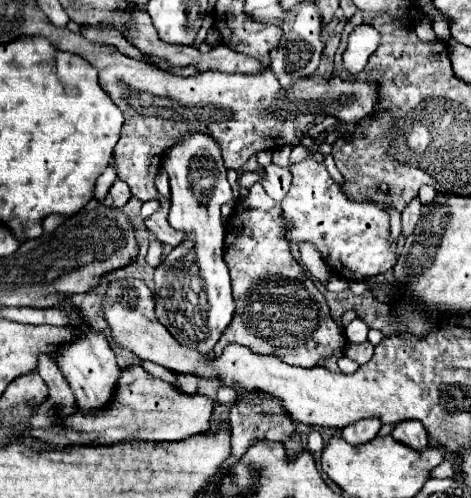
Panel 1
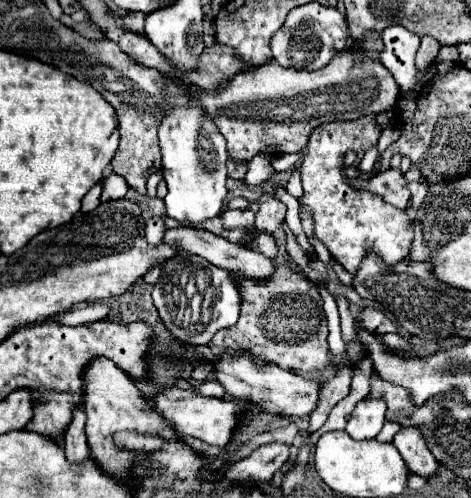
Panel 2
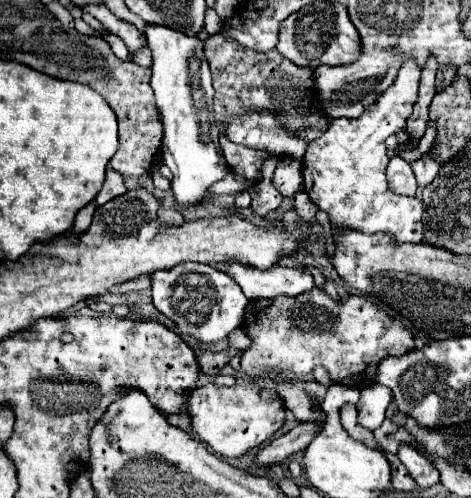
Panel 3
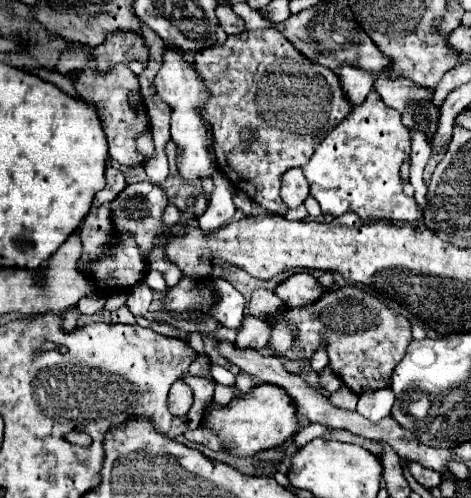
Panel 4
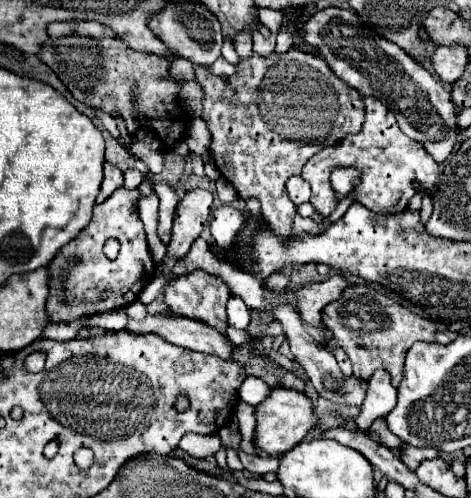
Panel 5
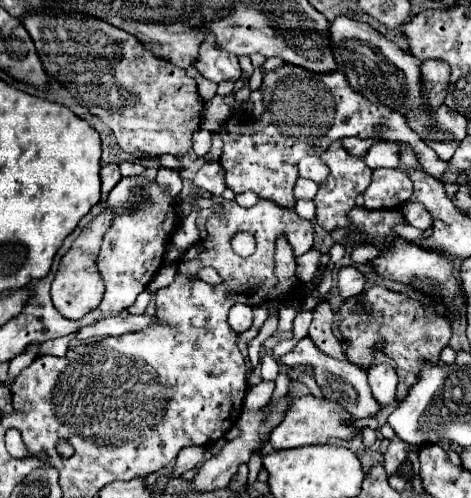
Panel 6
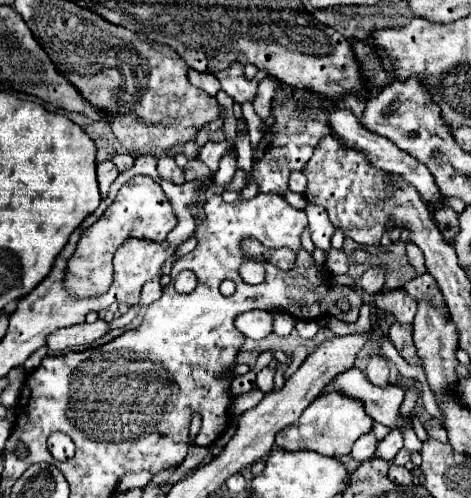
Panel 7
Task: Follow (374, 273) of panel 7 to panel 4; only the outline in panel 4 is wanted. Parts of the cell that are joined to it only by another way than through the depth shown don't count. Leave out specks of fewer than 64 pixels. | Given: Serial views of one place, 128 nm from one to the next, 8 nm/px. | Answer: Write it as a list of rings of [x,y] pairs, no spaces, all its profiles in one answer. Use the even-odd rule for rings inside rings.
[[[296,272],[274,288],[274,294],[286,306],[310,304],[310,302],[318,300],[318,296],[322,296],[322,292],[324,290],[316,284],[316,278],[312,274],[306,274],[306,272]],[[318,348],[318,352],[316,352],[316,354],[312,356],[312,360],[310,360],[310,366],[312,366],[314,372],[322,372],[322,368],[328,366],[328,356],[326,356],[324,348]]]

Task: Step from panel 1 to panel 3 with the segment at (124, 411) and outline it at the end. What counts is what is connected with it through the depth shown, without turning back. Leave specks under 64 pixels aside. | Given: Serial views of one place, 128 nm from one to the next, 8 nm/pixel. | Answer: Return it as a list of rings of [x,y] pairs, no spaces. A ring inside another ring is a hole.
[[[208,384],[190,394],[190,424],[192,432],[200,436],[216,454],[242,456],[250,448],[268,440],[284,424],[284,402],[274,390],[246,388],[246,386],[216,386]]]

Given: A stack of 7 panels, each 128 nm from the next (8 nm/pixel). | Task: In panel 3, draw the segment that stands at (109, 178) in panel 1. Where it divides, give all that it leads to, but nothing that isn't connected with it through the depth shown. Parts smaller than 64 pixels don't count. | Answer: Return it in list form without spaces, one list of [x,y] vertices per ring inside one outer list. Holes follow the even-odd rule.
[[[96,202],[86,204],[86,206],[76,214],[76,222],[74,222],[72,232],[84,232],[84,228],[88,228],[88,224],[90,224],[90,220],[92,220],[94,210],[96,210]]]

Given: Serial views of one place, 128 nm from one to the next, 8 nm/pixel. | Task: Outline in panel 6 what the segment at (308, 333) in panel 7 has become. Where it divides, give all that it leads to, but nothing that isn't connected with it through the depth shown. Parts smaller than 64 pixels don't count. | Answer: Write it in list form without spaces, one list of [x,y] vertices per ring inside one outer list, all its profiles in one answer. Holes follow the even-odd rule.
[[[309,335],[304,336],[294,346],[294,350],[288,352],[286,356],[282,356],[280,360],[286,366],[292,366],[292,368],[294,366],[308,366],[316,384],[320,386],[324,398],[338,404],[340,408],[344,408],[354,418],[368,418],[368,416],[376,416],[380,412],[380,406],[376,404],[376,400],[372,400],[372,392],[370,392],[370,386],[368,386],[368,380],[366,380],[366,372],[362,368],[356,368],[356,364],[340,362],[340,360],[334,360],[328,354],[320,352],[320,348],[312,342]]]

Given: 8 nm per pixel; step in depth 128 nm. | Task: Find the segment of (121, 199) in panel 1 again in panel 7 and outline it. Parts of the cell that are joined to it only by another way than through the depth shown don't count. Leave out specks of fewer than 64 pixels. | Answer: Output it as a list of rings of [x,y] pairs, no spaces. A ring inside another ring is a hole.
[[[100,162],[98,164],[98,182],[100,182],[100,194],[108,196],[108,188],[112,186],[112,182],[118,178],[118,168],[114,162]]]

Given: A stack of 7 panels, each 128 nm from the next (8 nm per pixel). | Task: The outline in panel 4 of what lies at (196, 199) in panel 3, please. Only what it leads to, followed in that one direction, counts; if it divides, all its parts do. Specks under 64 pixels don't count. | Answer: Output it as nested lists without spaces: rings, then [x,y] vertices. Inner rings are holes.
[[[174,46],[164,48],[162,68],[154,78],[156,94],[170,106],[172,110],[172,142],[176,144],[176,166],[186,184],[194,184],[198,180],[212,178],[216,174],[216,156],[212,144],[210,124],[204,120],[204,104],[210,100],[210,90],[200,78],[196,66],[188,62],[186,52]]]

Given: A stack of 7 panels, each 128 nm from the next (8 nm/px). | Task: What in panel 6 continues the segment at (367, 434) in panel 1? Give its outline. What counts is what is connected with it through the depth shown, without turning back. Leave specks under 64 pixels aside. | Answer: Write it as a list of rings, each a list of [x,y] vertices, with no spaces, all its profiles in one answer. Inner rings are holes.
[[[374,364],[368,370],[368,382],[372,388],[372,396],[380,408],[388,408],[396,402],[398,376],[390,364]]]

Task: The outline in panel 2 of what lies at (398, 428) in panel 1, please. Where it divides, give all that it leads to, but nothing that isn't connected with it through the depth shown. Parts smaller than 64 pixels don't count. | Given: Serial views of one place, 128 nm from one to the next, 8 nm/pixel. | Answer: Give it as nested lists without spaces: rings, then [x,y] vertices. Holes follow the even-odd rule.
[[[402,428],[394,436],[394,446],[398,448],[398,452],[402,452],[404,462],[408,464],[412,474],[430,478],[436,472],[438,462],[428,450],[428,444],[424,442],[420,428]]]

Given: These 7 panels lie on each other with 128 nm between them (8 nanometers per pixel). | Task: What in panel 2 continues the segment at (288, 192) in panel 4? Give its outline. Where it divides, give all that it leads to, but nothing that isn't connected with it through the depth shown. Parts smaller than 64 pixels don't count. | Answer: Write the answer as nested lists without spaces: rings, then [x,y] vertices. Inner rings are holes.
[[[258,154],[248,162],[248,172],[246,172],[246,184],[254,186],[260,182],[268,182],[274,174],[274,168],[270,164],[270,158],[266,154]]]

